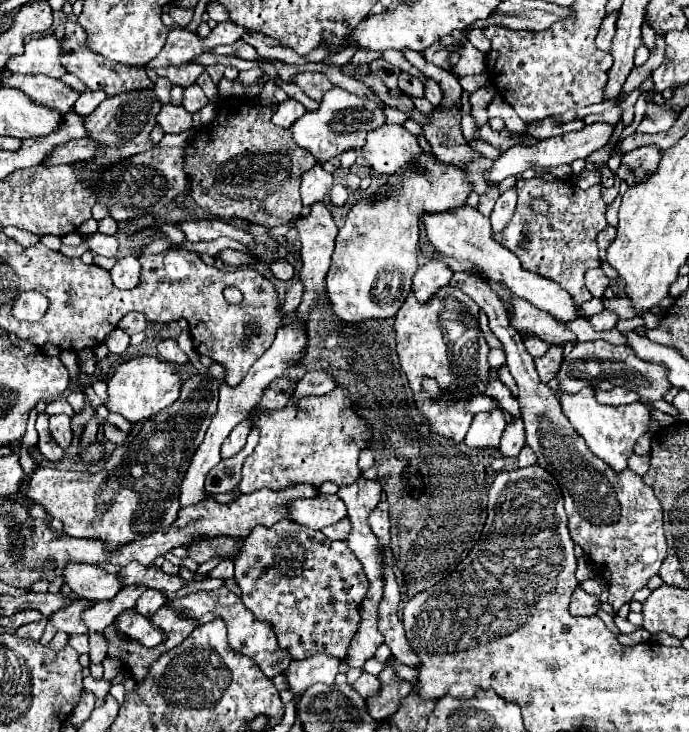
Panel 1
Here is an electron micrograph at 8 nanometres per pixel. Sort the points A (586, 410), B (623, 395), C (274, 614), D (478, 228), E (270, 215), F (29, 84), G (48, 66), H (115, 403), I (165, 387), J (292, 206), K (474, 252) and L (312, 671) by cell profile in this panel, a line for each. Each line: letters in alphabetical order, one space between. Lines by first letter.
A
B
C
D K
E J
F
G
H I
L

